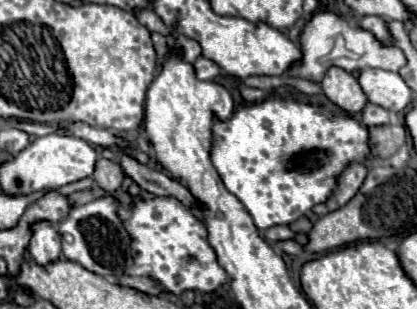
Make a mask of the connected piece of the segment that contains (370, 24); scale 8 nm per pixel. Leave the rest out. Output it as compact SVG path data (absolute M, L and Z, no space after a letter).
M364 16L360 26L366 28L366 30L370 30L370 32L372 32L378 40L382 40L384 44L392 44L392 36L388 34L388 28L386 28L384 18L380 18L380 16Z

